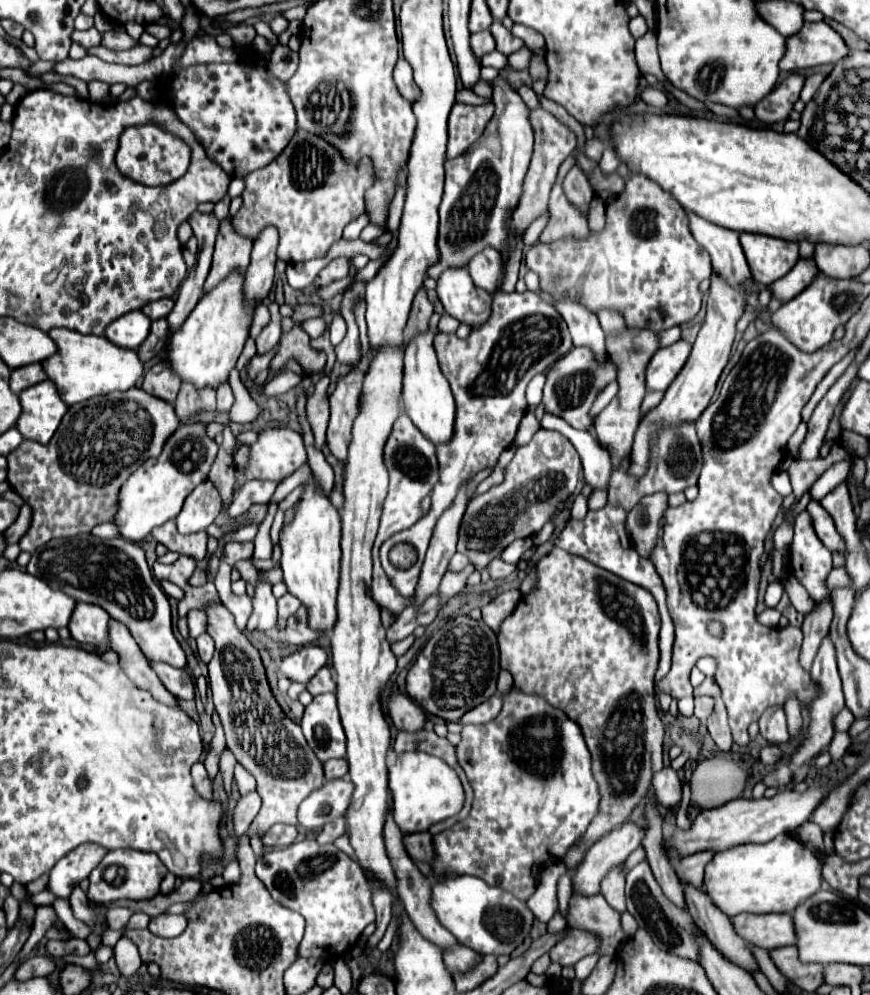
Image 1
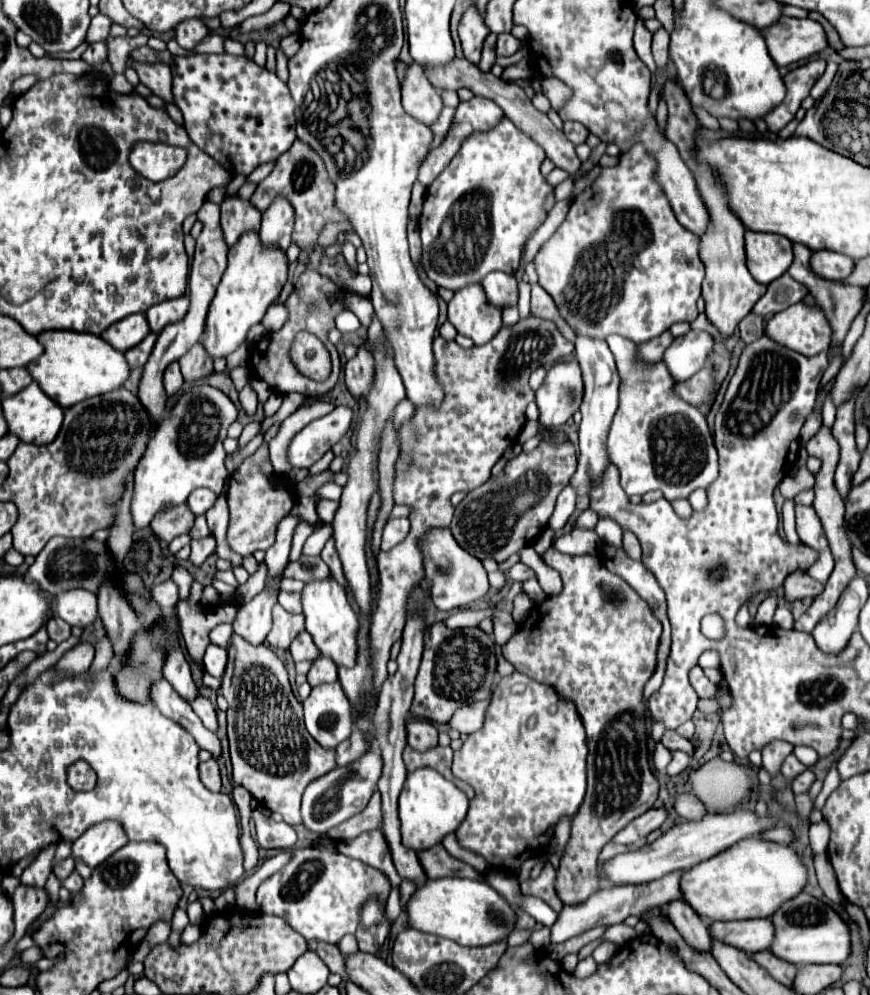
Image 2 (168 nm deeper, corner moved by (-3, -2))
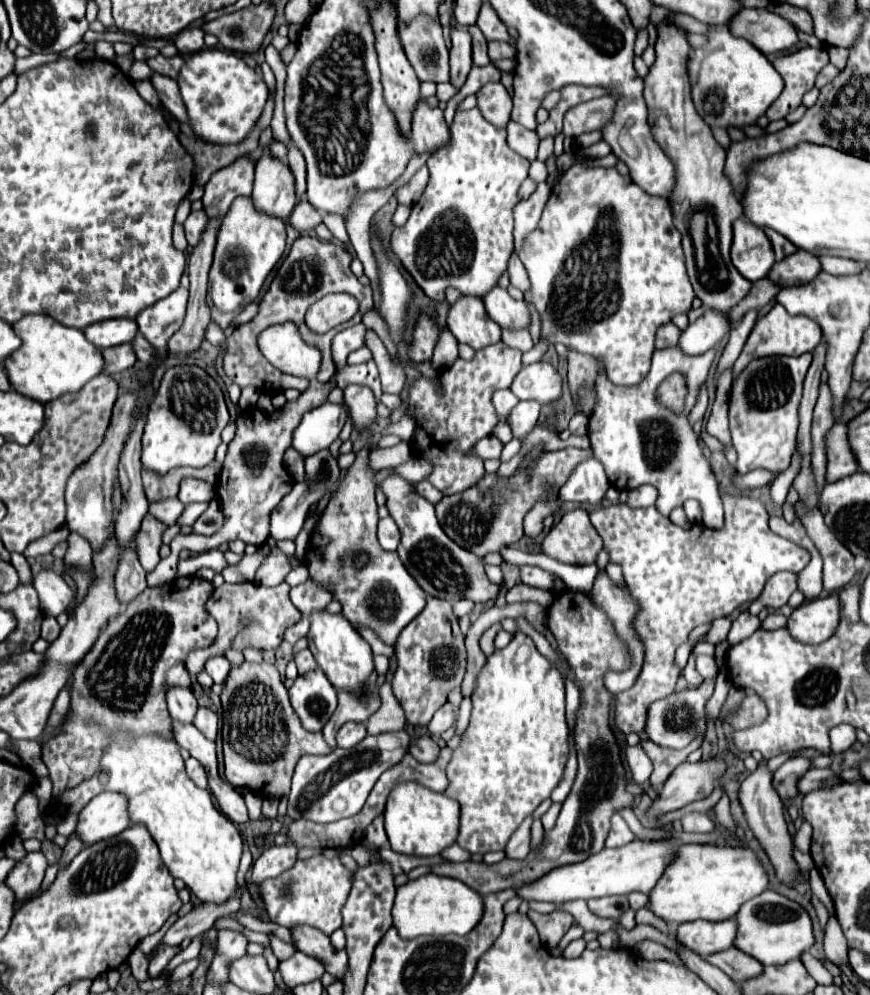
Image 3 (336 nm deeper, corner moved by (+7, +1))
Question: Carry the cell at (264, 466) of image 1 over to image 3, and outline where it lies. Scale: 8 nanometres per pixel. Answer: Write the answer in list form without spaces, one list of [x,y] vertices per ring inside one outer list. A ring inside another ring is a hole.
[[[326,403],[304,413],[300,425],[292,433],[292,449],[308,457],[316,451],[328,449],[346,423],[346,407]]]

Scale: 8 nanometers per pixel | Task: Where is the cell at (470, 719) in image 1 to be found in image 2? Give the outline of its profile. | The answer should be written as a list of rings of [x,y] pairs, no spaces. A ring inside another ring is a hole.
[[[482,700],[478,704],[466,704],[466,708],[458,708],[458,712],[454,712],[448,726],[452,730],[458,730],[460,734],[472,734],[474,730],[482,728],[486,708],[488,708],[488,700]]]

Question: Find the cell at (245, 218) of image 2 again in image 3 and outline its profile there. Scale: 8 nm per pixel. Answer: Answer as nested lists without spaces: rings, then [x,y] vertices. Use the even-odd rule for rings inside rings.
[[[246,157],[216,171],[204,187],[204,211],[210,219],[222,219],[236,197],[250,197],[254,183],[254,163]]]

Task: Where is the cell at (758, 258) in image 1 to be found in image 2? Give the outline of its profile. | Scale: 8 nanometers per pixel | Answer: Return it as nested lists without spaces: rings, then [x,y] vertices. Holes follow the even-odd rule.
[[[746,230],[748,270],[760,284],[770,284],[782,276],[792,262],[792,242],[778,234]]]

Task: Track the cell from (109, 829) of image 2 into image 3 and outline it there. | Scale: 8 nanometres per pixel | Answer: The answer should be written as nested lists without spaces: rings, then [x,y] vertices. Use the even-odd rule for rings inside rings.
[[[100,793],[78,815],[76,835],[84,845],[110,839],[128,827],[126,801],[120,793]]]

